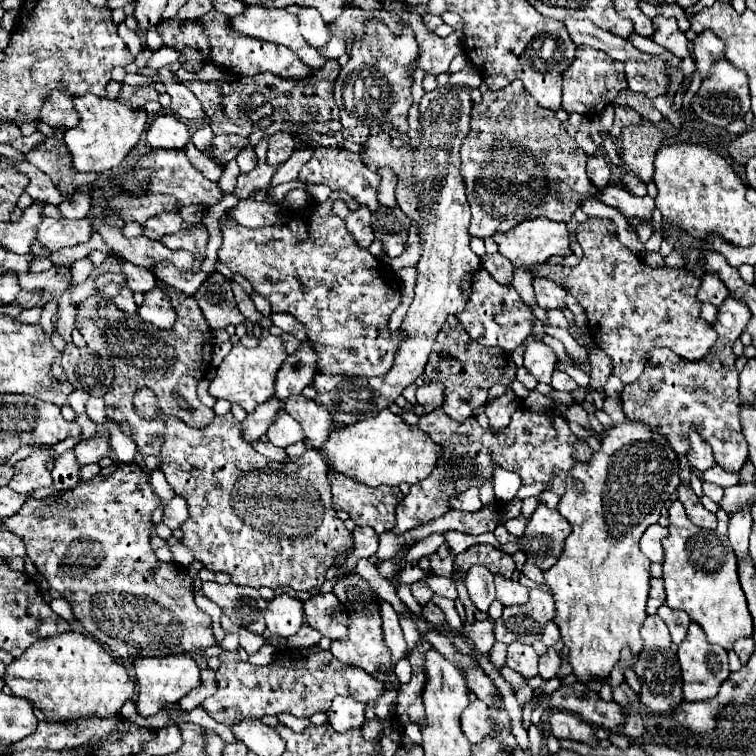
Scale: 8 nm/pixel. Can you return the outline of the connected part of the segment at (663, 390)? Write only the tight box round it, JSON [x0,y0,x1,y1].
[622,297,750,471]

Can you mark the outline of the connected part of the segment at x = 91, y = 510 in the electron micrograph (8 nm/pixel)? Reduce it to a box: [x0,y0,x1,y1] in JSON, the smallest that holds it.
[4,465,216,657]

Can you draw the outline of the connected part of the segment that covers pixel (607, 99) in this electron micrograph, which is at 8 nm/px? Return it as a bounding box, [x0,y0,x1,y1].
[562,46,628,117]

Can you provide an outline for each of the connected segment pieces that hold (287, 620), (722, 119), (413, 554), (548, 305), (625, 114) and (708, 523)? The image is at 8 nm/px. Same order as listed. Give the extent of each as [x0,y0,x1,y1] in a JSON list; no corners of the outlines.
[[264,595,304,637],[692,57,750,127],[406,535,444,561],[534,279,566,311],[610,107,640,139],[678,485,716,529]]

